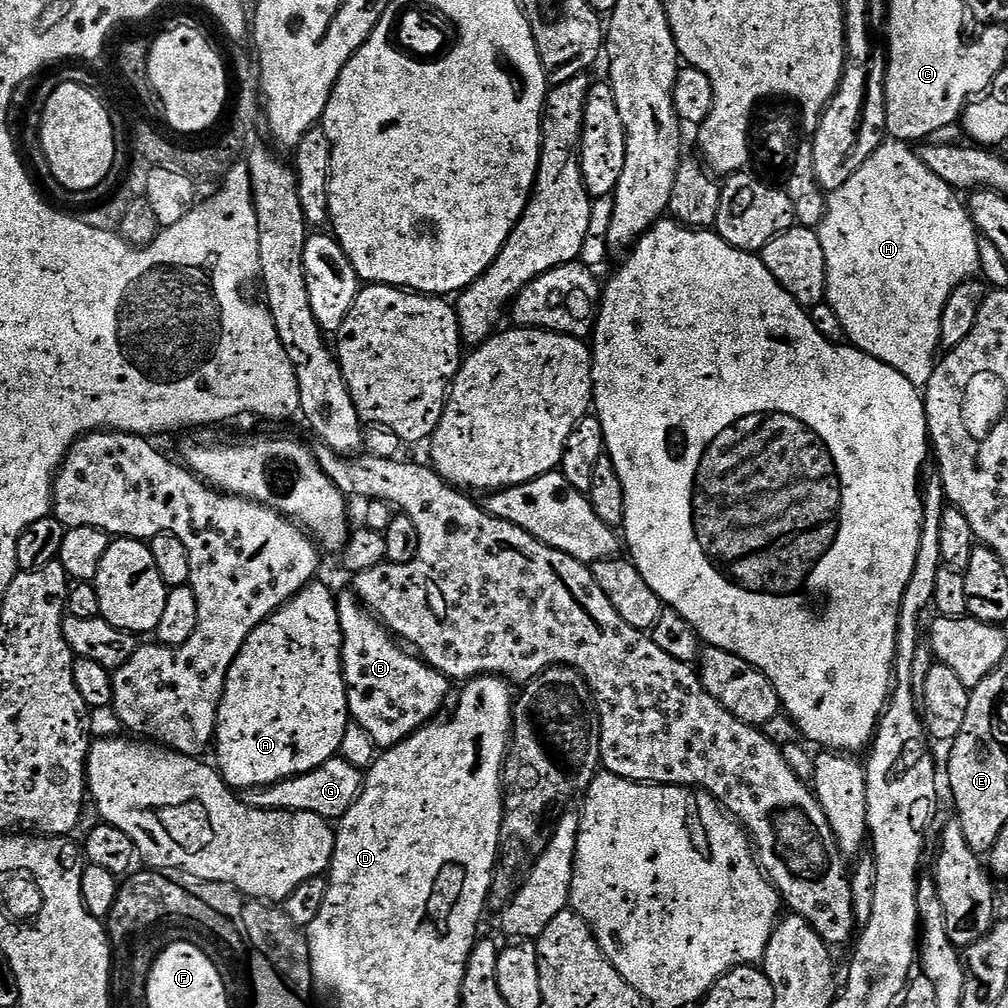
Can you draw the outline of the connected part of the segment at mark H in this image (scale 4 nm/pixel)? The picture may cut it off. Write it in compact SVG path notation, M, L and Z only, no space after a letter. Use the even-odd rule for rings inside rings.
M891 138L879 144L858 171L828 196L828 209L818 231L822 254L826 254L826 302L842 321L847 343L886 362L923 390L938 363L935 352L940 348L942 310L954 289L977 275L981 237L956 189L946 186L938 174L930 174L912 148L911 143Z

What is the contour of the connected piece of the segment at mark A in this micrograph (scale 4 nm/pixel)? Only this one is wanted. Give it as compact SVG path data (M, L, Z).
M313 582L304 587L302 591L283 604L274 615L265 620L252 631L246 638L242 650L234 658L234 662L228 671L228 677L224 683L224 693L220 699L220 709L216 719L216 734L214 737L214 749L216 748L216 760L218 771L223 776L228 787L233 790L246 788L263 788L266 784L277 784L279 780L288 780L291 776L301 776L318 766L322 766L328 760L333 759L339 753L342 746L342 738L347 736L350 727L348 714L348 688L344 685L344 667L342 666L342 630L338 618L338 606L336 605L337 593L331 592L321 582Z

